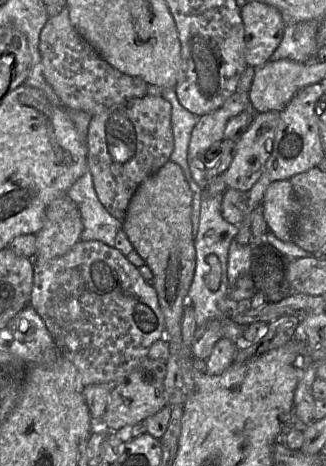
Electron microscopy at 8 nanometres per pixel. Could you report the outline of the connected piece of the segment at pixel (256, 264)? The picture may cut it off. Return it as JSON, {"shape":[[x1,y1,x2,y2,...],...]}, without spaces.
{"shape":[[267,240,252,246,252,262,250,273,257,291,261,291,268,302,279,302,293,291,288,281,288,267,293,259,276,249]]}

